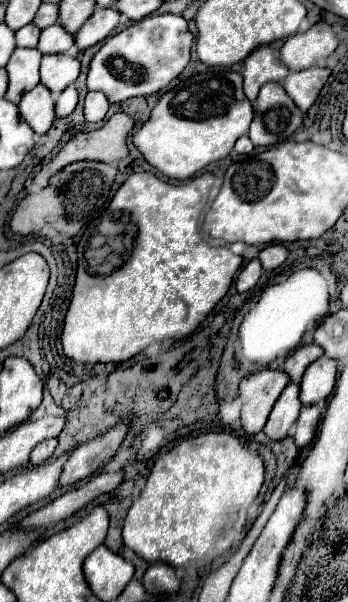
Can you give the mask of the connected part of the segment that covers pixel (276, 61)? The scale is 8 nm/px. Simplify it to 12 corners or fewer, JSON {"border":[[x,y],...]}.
{"border":[[271,46],[243,62],[245,94],[251,102],[265,82],[281,82],[289,68]]}

